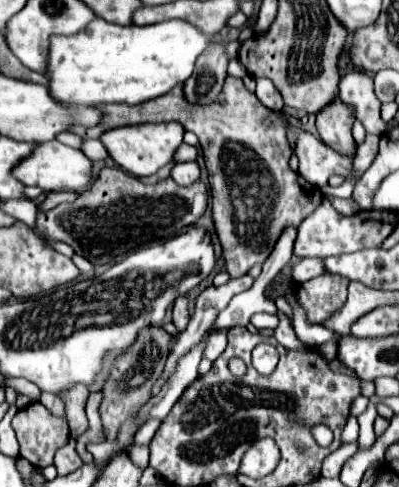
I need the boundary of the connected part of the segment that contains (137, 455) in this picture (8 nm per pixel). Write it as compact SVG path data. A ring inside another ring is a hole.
M131 445L129 449L129 457L133 459L135 465L139 465L141 469L145 469L149 465L149 445Z

